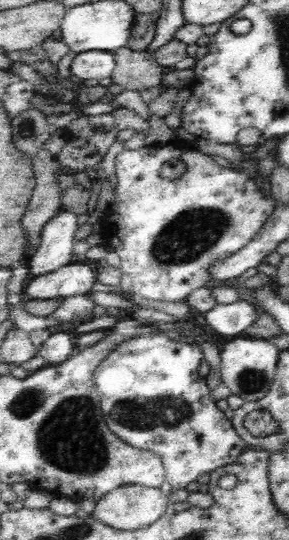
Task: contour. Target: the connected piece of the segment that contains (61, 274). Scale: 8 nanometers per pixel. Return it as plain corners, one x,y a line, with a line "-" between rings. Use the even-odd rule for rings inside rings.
72,262
54,272
33,277
21,293
25,301
86,295
94,286
97,273
98,268
88,262

